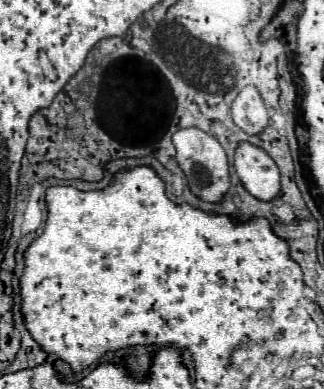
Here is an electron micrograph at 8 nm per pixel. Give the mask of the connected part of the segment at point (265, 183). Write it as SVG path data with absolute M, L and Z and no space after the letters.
M240 142L234 156L236 174L246 192L258 200L274 200L280 192L280 174L274 160L260 148Z

